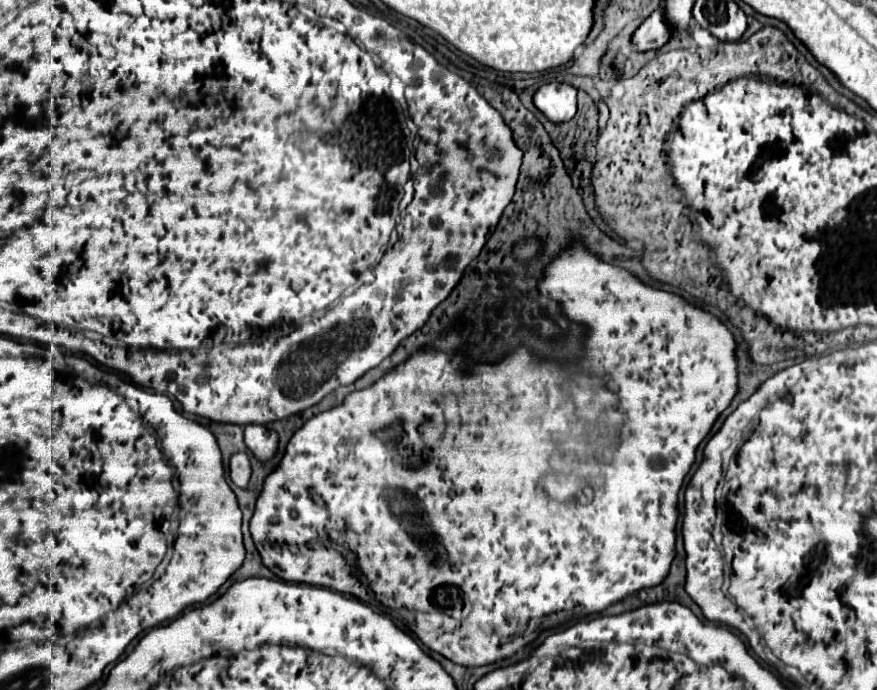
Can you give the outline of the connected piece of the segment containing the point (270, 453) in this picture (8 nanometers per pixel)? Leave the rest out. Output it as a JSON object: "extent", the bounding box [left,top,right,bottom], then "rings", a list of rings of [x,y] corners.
{"extent":[245,425,277,463],"rings":[[[245,425],[245,445],[257,457],[257,461],[267,463],[277,453],[277,433],[263,425]]]}

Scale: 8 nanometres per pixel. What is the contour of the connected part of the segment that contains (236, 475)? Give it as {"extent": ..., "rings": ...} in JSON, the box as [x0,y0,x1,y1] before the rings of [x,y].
{"extent":[229,453,251,489],"rings":[[[245,453],[233,455],[229,469],[231,469],[231,471],[229,471],[231,481],[233,481],[237,487],[245,489],[245,487],[249,485],[249,477],[251,477],[251,465],[249,465],[247,455],[245,455]]]}

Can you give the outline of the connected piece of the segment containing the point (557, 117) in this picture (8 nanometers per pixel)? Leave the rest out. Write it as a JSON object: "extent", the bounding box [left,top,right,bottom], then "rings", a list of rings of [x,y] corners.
{"extent":[533,83,577,123],"rings":[[[549,83],[537,89],[533,103],[551,123],[567,123],[577,113],[577,89],[565,83]]]}

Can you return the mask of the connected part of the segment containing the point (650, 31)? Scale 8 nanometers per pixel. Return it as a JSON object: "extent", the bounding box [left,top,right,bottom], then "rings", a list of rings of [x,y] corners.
{"extent":[631,9,671,53],"rings":[[[661,9],[653,11],[631,35],[631,43],[637,47],[637,51],[645,53],[651,49],[661,49],[671,37],[671,29],[663,21]]]}

